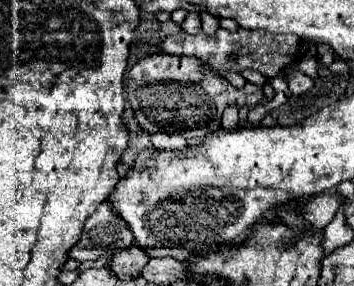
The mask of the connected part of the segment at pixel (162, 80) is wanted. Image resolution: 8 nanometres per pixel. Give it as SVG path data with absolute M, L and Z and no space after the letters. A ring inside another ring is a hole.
M151 54L141 58L127 72L127 98L135 112L139 126L149 132L171 132L181 134L187 142L203 140L205 134L219 130L223 110L237 102L239 106L253 106L263 100L263 88L247 82L243 88L231 86L227 80L205 72L193 58ZM205 124L211 124L209 128Z

